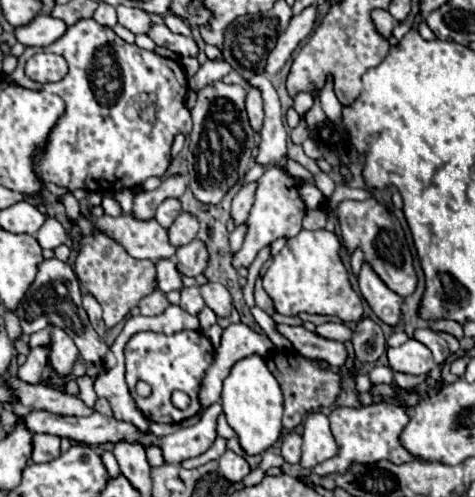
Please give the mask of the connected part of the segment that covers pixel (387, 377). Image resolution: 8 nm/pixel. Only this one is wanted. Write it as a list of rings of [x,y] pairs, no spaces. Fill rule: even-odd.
[[[375,366],[375,368],[369,372],[369,378],[371,378],[373,384],[381,384],[381,382],[395,384],[395,382],[393,382],[393,374],[391,374],[391,368],[387,368],[387,366]]]

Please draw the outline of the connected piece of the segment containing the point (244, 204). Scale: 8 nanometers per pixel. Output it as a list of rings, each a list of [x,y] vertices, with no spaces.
[[[255,182],[243,186],[243,188],[237,192],[237,196],[233,198],[233,202],[231,202],[231,218],[233,218],[235,226],[243,224],[243,222],[247,220],[247,216],[249,216],[249,210],[251,210],[251,206],[253,206],[253,184],[255,184]]]

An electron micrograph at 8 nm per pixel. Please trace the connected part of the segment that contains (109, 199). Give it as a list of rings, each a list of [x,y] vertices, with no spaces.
[[[103,196],[101,208],[105,210],[107,216],[119,216],[121,214],[121,206],[119,206],[119,202],[113,196]]]

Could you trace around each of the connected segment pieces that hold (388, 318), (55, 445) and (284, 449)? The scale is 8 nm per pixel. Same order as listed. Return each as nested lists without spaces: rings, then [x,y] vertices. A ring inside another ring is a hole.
[[[363,264],[359,274],[359,290],[365,302],[371,306],[371,310],[389,326],[397,326],[401,318],[401,304],[403,298],[391,292],[381,278],[369,268],[369,264]]]
[[[35,434],[31,460],[33,462],[39,462],[39,464],[55,460],[57,456],[61,456],[59,444],[61,444],[61,438],[59,436],[53,436],[53,434]]]
[[[287,432],[281,438],[281,456],[289,464],[297,464],[301,458],[301,436],[297,432]]]

